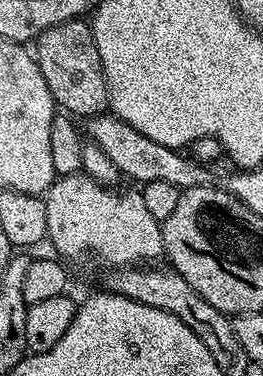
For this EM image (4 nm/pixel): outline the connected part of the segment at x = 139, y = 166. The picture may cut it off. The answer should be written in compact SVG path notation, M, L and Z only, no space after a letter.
M100 114L90 117L86 124L86 139L90 143L101 146L101 150L105 150L106 156L113 161L113 166L117 166L117 170L126 179L128 176L129 179L136 180L140 185L158 180L170 182L180 190L196 188L208 183L208 169L204 165L195 163L190 155L184 154L182 151L169 146L161 146L161 142L153 142L153 138L145 138L145 134L133 130L133 126L129 126L129 122L125 122L119 116Z

